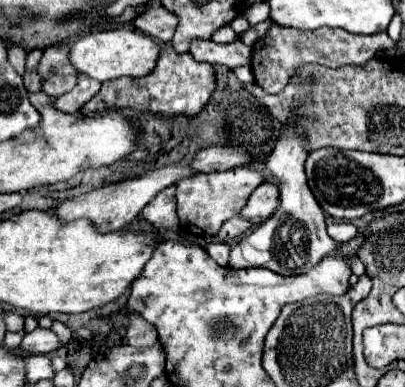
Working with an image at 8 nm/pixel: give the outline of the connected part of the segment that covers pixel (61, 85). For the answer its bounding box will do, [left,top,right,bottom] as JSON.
[36,47,78,97]

